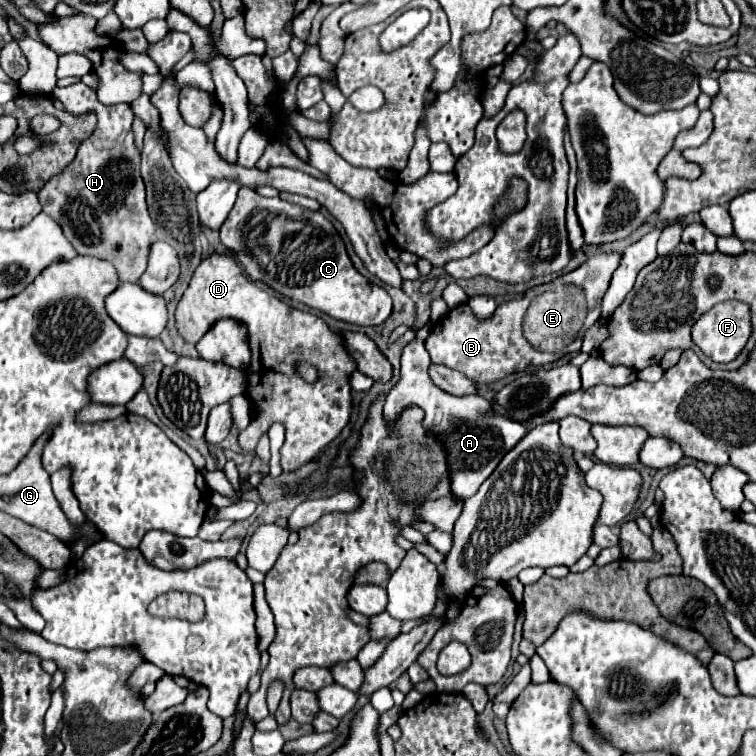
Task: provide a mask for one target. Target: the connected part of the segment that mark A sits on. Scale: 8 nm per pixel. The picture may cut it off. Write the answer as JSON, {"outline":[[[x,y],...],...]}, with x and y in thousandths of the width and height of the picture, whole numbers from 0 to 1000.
{"outline":[[[545,450],[532,468],[529,503],[521,508],[519,519],[508,529],[508,561],[513,571],[521,571],[521,561],[529,553],[529,545],[542,534],[553,534],[561,542],[558,563],[571,579],[577,579],[587,590],[595,627],[595,651],[601,659],[616,661],[632,651],[635,640],[653,624],[667,601],[675,598],[693,579],[693,574],[698,574],[698,569],[688,558],[656,548],[651,542],[651,532],[632,521],[603,526],[582,516],[571,508],[566,497],[566,484],[569,471],[561,460],[561,452]]]}

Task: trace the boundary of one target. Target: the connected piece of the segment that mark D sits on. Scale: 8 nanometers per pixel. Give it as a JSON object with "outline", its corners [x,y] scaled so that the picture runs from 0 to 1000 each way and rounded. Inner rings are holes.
{"outline":[[[280,336],[265,347],[235,399],[233,437],[247,454],[261,455],[278,431],[294,421],[317,423],[328,434],[333,474],[323,495],[331,500],[325,505],[325,526],[333,532],[336,553],[331,563],[317,571],[315,587],[323,598],[336,598],[347,574],[352,574],[362,558],[370,558],[378,566],[378,582],[370,593],[370,616],[376,627],[389,624],[413,611],[463,558],[463,497],[471,489],[471,479],[466,479],[452,442],[439,437],[426,421],[384,407],[344,384],[323,365],[320,352],[307,339]],[[394,481],[415,484],[421,503],[405,505],[394,492]]]}

